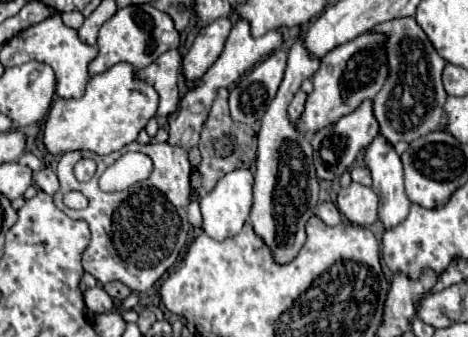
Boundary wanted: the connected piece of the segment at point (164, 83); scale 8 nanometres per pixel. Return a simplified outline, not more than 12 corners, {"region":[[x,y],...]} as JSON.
{"region":[[166,51],[136,79],[160,95],[158,117],[178,109],[178,75],[182,53]]}

